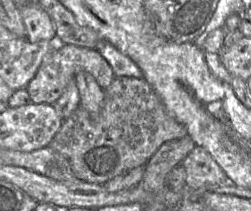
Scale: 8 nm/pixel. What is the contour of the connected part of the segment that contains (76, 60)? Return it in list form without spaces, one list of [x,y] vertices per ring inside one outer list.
[[[56,43],[54,48],[43,58],[35,76],[27,85],[27,91],[32,103],[53,105],[80,71],[86,71],[93,75],[103,90],[108,88],[115,79],[110,64],[97,49]]]

